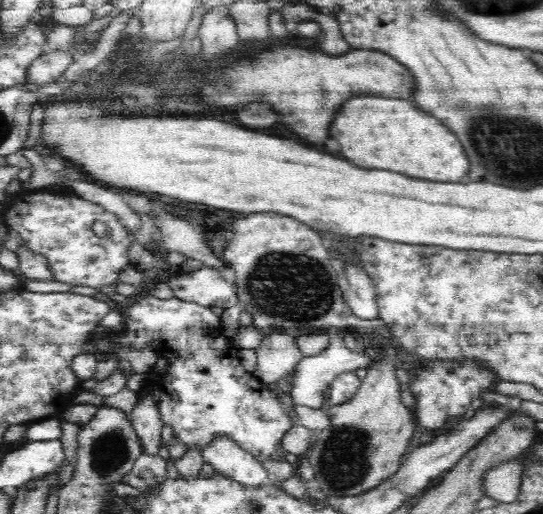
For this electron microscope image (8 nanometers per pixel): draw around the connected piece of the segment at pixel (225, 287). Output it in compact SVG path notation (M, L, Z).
M205 265L192 271L181 271L167 281L176 298L204 307L228 307L238 305L235 286L226 282L220 273Z

